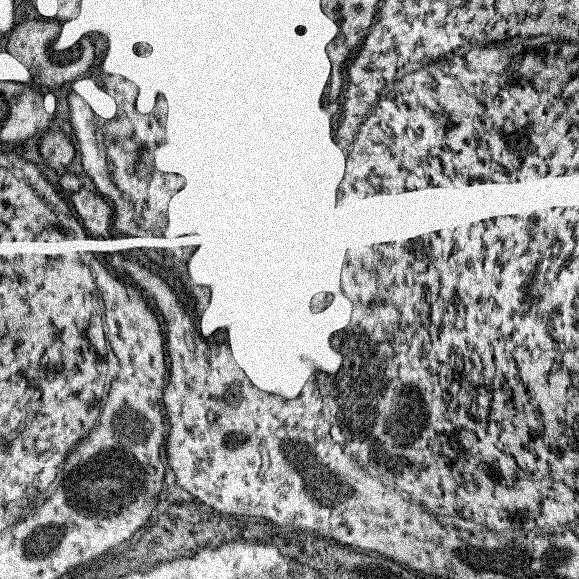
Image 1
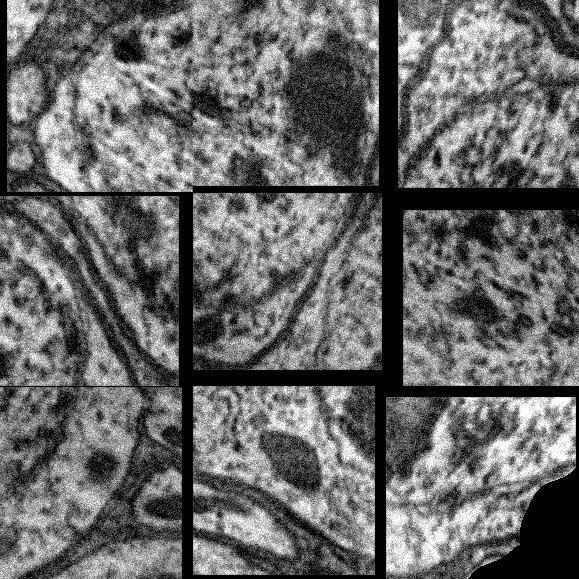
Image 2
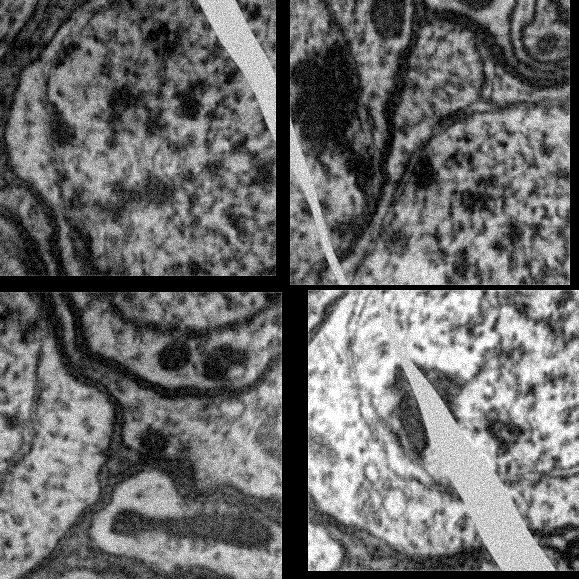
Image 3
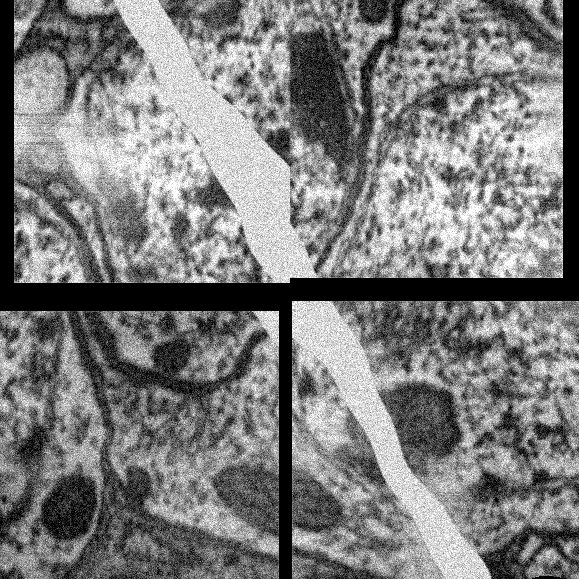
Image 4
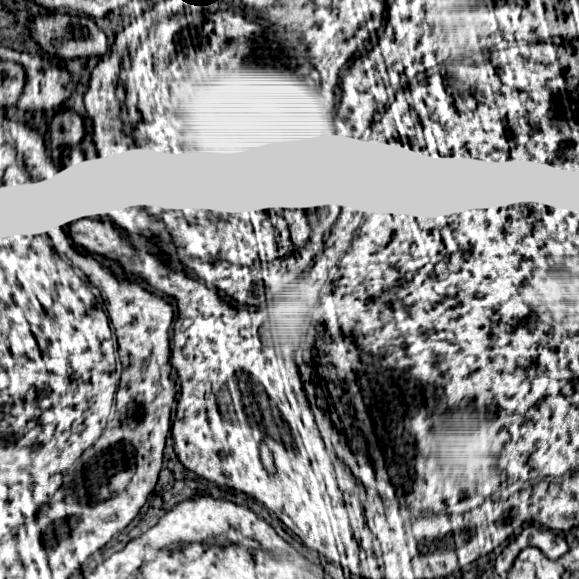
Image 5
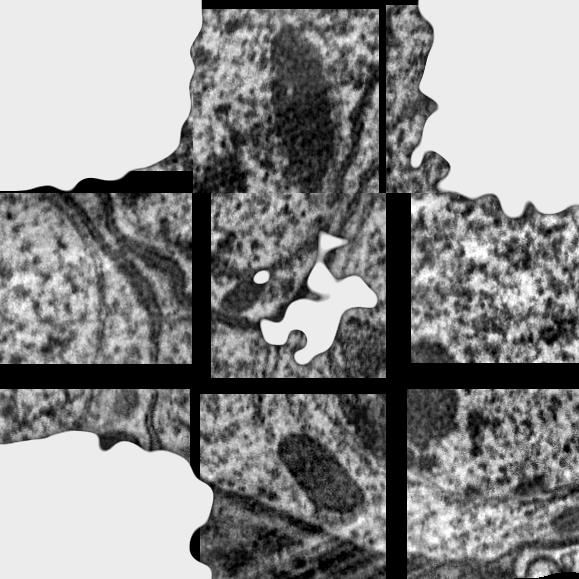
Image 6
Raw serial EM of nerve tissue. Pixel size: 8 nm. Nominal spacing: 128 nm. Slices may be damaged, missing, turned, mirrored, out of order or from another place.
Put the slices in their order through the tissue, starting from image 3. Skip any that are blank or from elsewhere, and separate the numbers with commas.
3, 2, 4, 6, 1, 5

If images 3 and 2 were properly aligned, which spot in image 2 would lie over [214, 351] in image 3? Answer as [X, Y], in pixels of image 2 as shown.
[224, 343]

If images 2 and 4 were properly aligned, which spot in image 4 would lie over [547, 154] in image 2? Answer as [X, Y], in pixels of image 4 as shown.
[526, 145]

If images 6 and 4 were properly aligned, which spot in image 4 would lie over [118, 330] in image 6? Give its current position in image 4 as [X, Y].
[76, 385]

